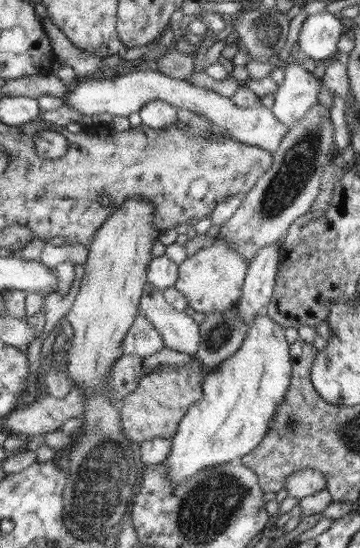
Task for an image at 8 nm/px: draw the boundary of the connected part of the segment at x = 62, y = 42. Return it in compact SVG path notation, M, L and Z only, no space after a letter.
M48 16L41 18L40 23L43 24L43 30L49 36L54 54L60 61L59 65L73 68L77 80L86 79L85 75L93 75L93 73L107 70L103 65L103 58L73 45L67 36L54 23L51 23Z

